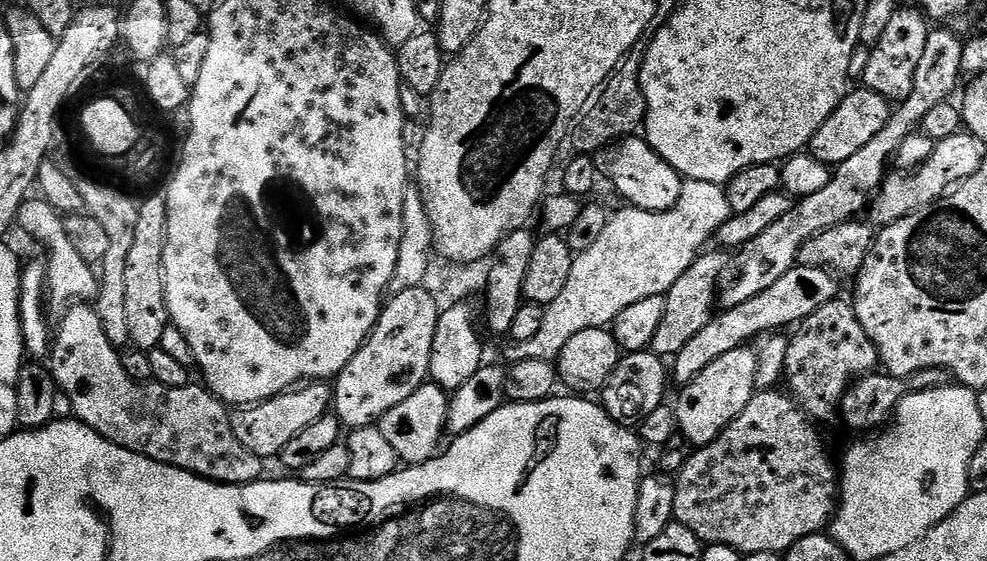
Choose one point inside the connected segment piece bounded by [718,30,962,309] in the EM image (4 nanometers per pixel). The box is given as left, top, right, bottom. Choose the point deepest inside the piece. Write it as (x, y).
(759, 263)

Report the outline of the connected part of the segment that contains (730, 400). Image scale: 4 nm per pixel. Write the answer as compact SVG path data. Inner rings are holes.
M745 346L738 350L730 350L730 354L722 354L698 378L694 378L689 384L683 385L679 389L680 397L674 400L676 409L676 426L681 437L692 443L692 446L703 446L714 442L722 430L746 406L756 395L758 385L756 385L756 356L751 352L751 347Z

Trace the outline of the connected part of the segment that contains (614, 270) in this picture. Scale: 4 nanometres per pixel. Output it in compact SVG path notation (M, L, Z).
M684 180L678 202L665 212L647 212L631 206L624 206L621 212L613 211L606 222L606 230L602 230L594 246L573 259L570 279L562 289L562 295L554 298L554 302L550 302L544 309L542 330L538 330L538 334L534 334L530 342L507 345L507 363L514 365L523 360L559 361L562 346L566 346L566 342L570 342L574 334L582 334L582 330L608 328L618 318L618 314L626 310L626 306L631 306L633 302L642 302L642 298L663 296L670 290L670 286L674 286L674 282L678 282L678 278L682 278L682 274L686 274L686 270L690 270L697 256L705 251L704 243L711 241L716 231L732 215L727 191L719 184L697 180Z

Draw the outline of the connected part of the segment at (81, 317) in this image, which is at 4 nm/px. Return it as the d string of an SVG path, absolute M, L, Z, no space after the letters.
M76 302L64 316L60 329L55 329L54 343L50 348L50 371L57 389L70 398L72 416L81 420L90 430L102 434L103 440L114 442L117 448L125 448L133 454L145 456L154 464L165 464L172 469L181 468L215 484L252 484L265 475L265 461L250 454L234 434L232 412L229 405L220 400L207 387L190 382L181 388L162 386L155 382L139 384L126 370L122 370L120 352L112 347L106 330L98 318L95 307Z

